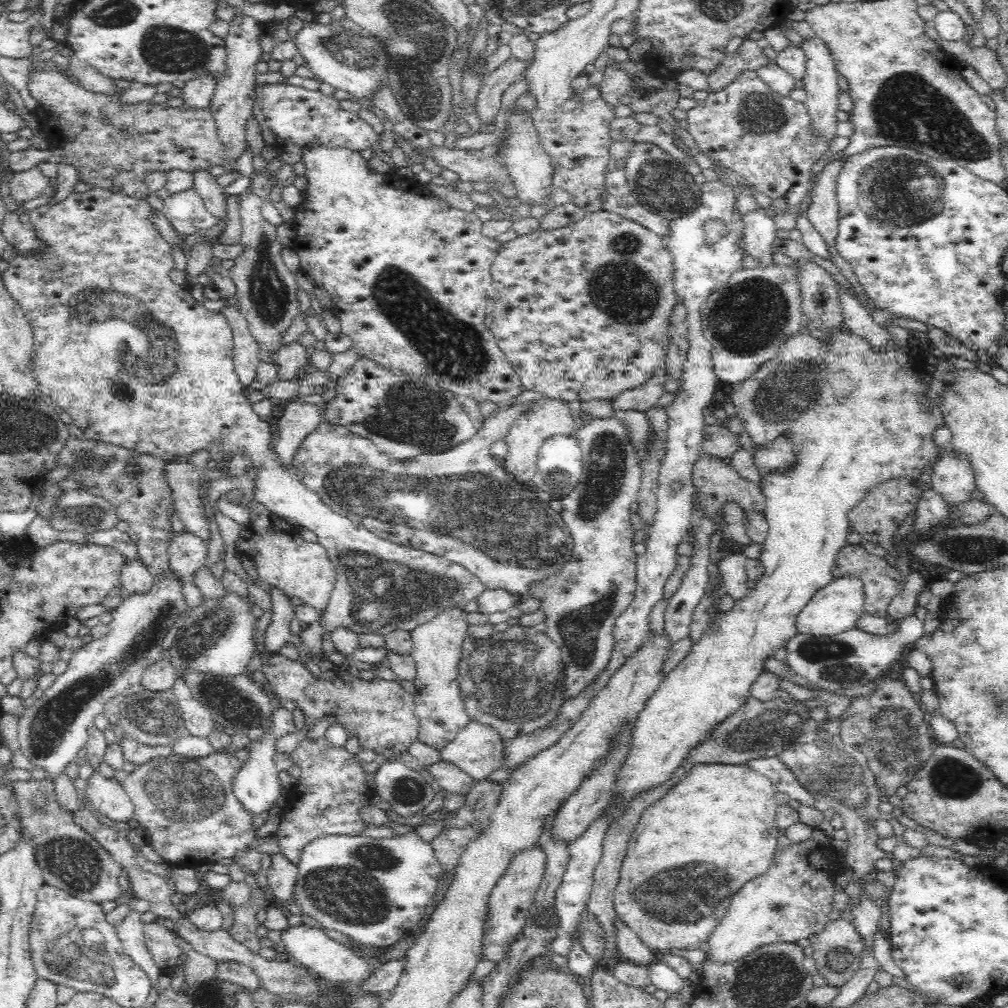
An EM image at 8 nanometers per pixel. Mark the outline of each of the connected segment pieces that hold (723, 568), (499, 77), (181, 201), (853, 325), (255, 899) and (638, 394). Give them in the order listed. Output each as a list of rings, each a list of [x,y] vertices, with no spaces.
[[[730,553],[722,557],[718,564],[719,576],[723,582],[722,590],[735,601],[744,598],[750,590],[746,587],[748,559],[744,553]]]
[[[511,55],[498,68],[482,78],[482,86],[478,92],[477,114],[481,126],[495,124],[496,115],[502,109],[500,99],[506,88],[523,77],[525,62]]]
[[[194,188],[166,197],[161,212],[178,235],[186,237],[218,224],[216,218],[207,213],[206,205]]]
[[[841,288],[841,307],[844,311],[844,327],[854,335],[864,339],[870,345],[872,352],[882,353],[889,344],[889,330],[880,327],[870,315],[864,302],[848,290]]]
[[[254,874],[246,875],[245,882],[251,888],[250,899],[240,908],[234,909],[233,924],[228,933],[230,933],[238,943],[242,943],[251,951],[258,953],[261,947],[258,946],[258,939],[256,938],[256,913],[268,905],[269,897],[267,891],[262,891],[259,888]]]
[[[665,368],[656,370],[650,380],[636,388],[621,392],[616,398],[611,399],[612,408],[616,410],[636,410],[646,412],[656,404],[664,392],[664,383],[668,382]]]

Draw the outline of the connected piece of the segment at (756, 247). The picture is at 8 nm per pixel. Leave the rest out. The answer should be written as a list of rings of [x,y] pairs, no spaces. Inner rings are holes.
[[[764,209],[754,211],[743,216],[745,224],[744,253],[750,254],[760,265],[759,268],[768,269],[777,266],[774,263],[772,251],[773,244],[777,240],[777,227],[772,218],[767,216]]]

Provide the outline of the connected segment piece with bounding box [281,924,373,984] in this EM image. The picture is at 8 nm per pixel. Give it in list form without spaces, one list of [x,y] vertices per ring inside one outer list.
[[[300,924],[284,929],[281,940],[281,946],[284,946],[281,950],[285,957],[298,962],[299,965],[322,978],[327,984],[334,982],[357,982],[357,984],[362,984],[373,976],[369,962],[359,958],[352,949],[328,937],[323,929]]]

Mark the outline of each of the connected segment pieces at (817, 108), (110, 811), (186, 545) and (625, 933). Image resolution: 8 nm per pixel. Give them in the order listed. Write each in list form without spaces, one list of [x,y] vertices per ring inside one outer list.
[[[820,37],[810,38],[801,43],[801,49],[805,52],[806,64],[805,75],[803,76],[804,86],[806,90],[806,99],[804,101],[806,111],[810,115],[810,121],[820,134],[829,142],[834,140],[836,135],[836,117],[835,112],[838,112],[838,94],[841,88],[838,87],[837,67],[834,66],[834,57],[830,53],[829,46],[822,41]]]
[[[94,772],[85,789],[90,806],[114,823],[128,823],[134,818],[134,805],[120,782]]]
[[[173,532],[170,538],[170,546],[167,550],[169,554],[169,570],[178,579],[188,579],[196,574],[204,564],[208,553],[208,543],[195,537],[194,534]]]
[[[619,919],[616,920],[617,947],[620,959],[627,960],[648,971],[659,960],[659,956],[646,946],[633,932]]]

